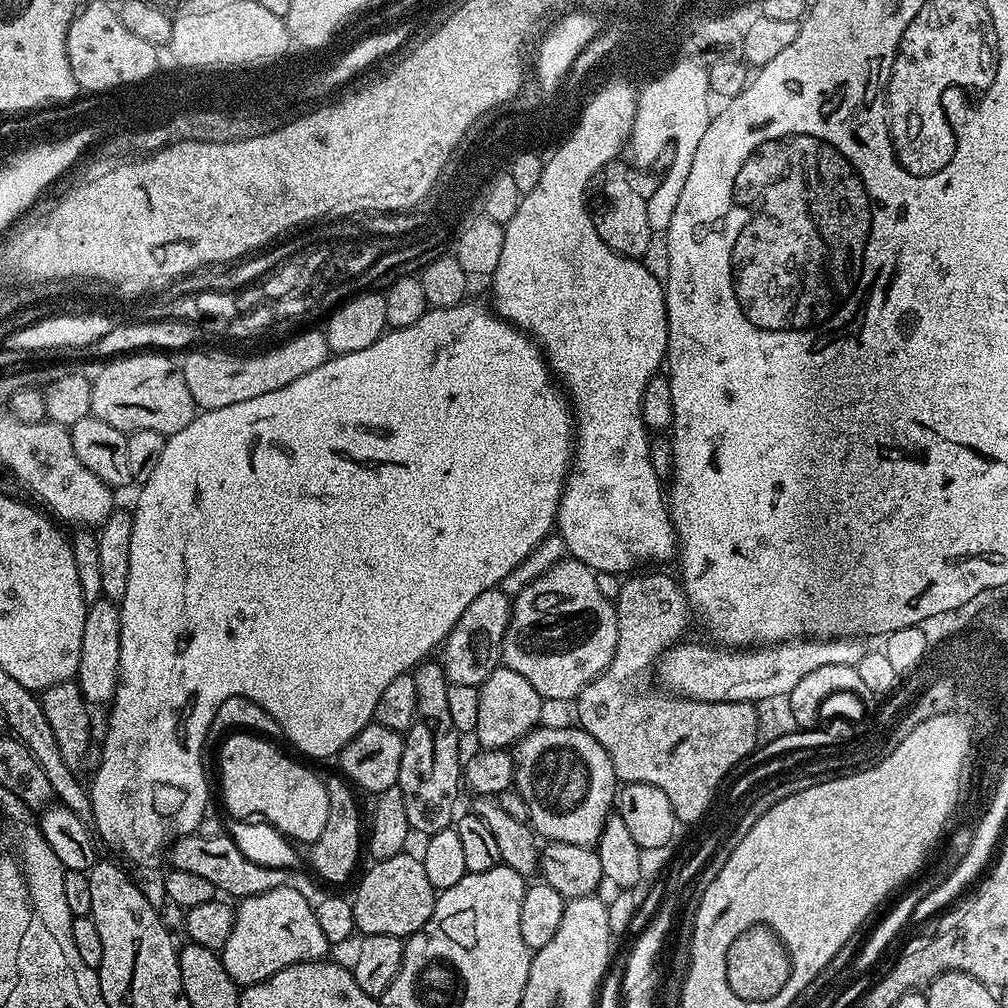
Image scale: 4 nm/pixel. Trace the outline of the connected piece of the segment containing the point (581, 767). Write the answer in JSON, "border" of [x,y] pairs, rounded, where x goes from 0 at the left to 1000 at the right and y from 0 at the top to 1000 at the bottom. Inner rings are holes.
{"border":[[[533,720],[527,726],[523,726],[510,742],[510,782],[511,785],[518,788],[518,792],[524,801],[524,813],[527,820],[541,834],[553,833],[554,835],[565,835],[573,839],[581,839],[586,841],[595,833],[595,828],[599,822],[599,815],[603,813],[609,802],[609,791],[613,786],[613,775],[609,768],[609,760],[605,756],[605,752],[601,748],[601,744],[597,744],[597,740],[593,740],[593,736],[589,732],[585,732],[585,728],[581,728],[579,723],[574,720],[568,722],[540,722],[541,720]]]}

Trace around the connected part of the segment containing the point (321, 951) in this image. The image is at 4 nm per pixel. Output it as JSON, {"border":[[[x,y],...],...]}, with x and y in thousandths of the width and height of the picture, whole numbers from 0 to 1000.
{"border":[[[291,879],[264,883],[264,887],[252,887],[241,890],[233,898],[232,923],[228,923],[228,931],[224,931],[224,938],[219,940],[218,952],[224,958],[224,966],[232,970],[235,978],[255,976],[289,956],[299,956],[302,952],[319,952],[326,947],[327,938],[323,927],[315,919],[313,902],[311,894],[305,893]]]}

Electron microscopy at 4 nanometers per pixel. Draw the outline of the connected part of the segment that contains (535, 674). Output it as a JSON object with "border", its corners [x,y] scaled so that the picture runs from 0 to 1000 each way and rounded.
{"border":[[[559,554],[522,580],[508,595],[508,612],[496,649],[499,662],[514,665],[514,669],[518,669],[518,673],[522,673],[522,677],[526,677],[541,695],[567,696],[586,675],[601,665],[612,637],[611,601],[599,592],[597,585],[593,585],[591,568],[577,558]]]}

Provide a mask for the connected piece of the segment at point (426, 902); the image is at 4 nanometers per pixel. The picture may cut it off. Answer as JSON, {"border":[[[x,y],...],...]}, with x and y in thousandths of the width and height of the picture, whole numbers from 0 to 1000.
{"border":[[[402,843],[394,849],[372,854],[370,861],[358,871],[349,902],[353,920],[361,929],[387,927],[404,931],[427,911],[435,885],[427,879],[427,871],[423,871],[420,852],[416,848],[408,849],[407,845]]]}

